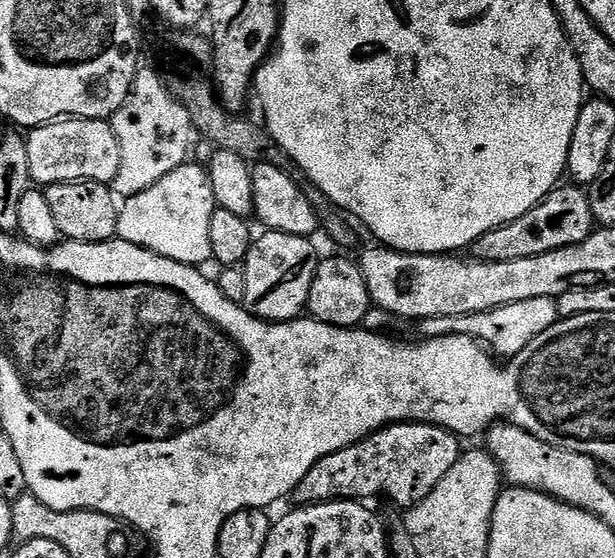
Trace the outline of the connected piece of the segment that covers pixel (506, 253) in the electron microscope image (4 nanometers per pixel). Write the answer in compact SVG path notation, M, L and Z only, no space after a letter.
M564 183L543 197L526 215L494 231L486 231L486 235L476 240L474 253L482 261L530 259L534 255L546 255L550 251L582 243L593 231L594 222L587 192L571 183Z

